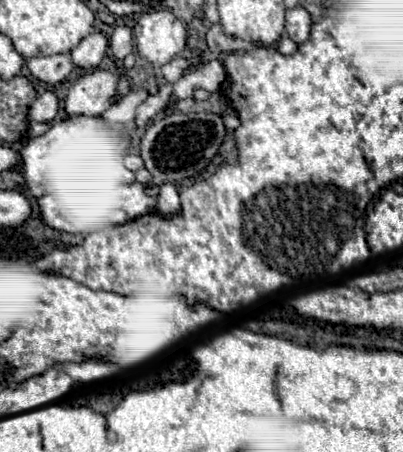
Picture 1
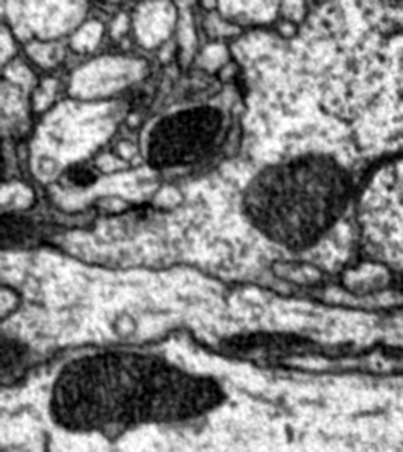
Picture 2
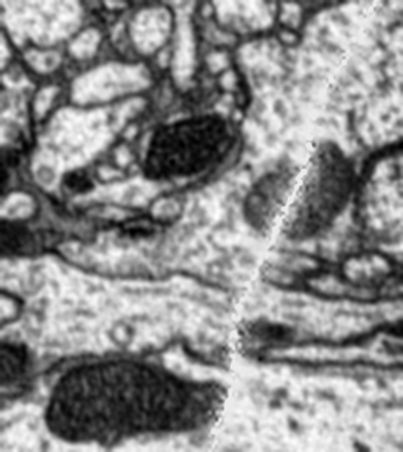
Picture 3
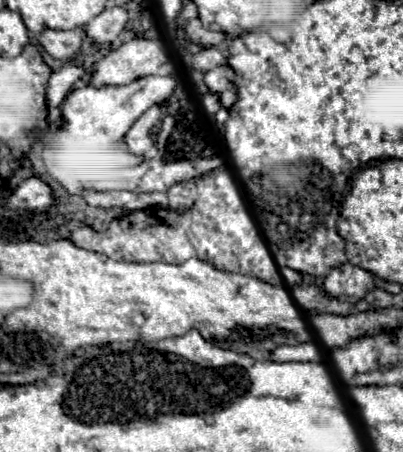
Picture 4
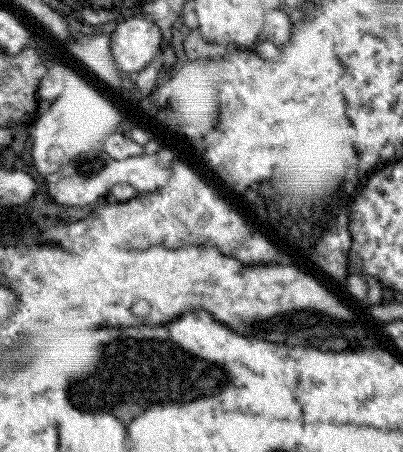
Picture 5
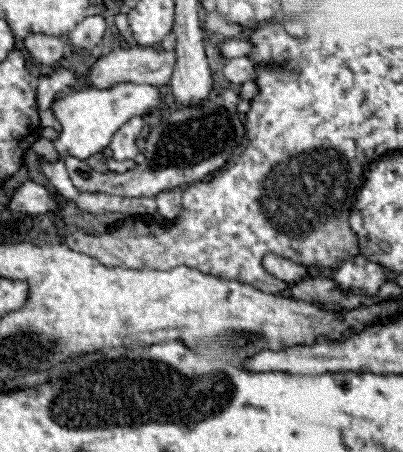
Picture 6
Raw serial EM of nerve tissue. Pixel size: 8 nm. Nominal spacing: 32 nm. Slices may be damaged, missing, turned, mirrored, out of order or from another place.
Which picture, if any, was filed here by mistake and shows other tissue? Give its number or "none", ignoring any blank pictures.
none

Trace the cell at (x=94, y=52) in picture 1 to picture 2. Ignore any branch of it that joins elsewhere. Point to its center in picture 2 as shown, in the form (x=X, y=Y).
(x=88, y=38)

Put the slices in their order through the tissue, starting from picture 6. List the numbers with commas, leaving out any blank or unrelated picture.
6, 4, 3, 2, 5, 1

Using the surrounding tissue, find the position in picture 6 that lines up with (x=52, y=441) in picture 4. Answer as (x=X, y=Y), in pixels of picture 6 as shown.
(x=40, y=447)

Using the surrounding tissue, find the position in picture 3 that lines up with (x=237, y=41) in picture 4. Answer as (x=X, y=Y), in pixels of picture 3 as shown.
(x=248, y=43)

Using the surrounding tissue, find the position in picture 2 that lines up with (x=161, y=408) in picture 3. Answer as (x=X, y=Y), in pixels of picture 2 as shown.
(x=163, y=399)

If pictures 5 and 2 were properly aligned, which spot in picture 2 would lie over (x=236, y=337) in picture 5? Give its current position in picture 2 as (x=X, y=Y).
(x=219, y=355)

